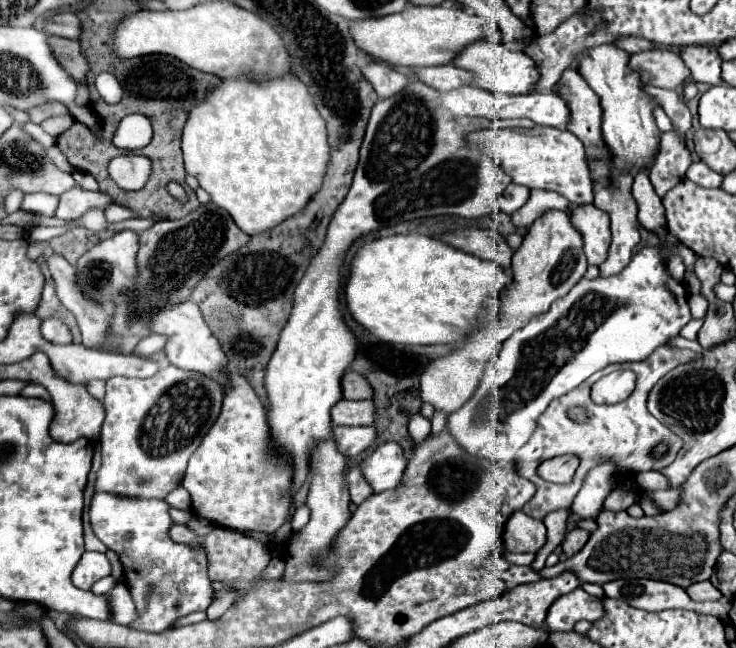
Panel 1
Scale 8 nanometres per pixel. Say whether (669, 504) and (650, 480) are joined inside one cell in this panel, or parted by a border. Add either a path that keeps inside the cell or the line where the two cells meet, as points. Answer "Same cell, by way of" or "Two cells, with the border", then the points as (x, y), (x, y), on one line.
Two cells, with the border (650, 491), (667, 490), (672, 487)

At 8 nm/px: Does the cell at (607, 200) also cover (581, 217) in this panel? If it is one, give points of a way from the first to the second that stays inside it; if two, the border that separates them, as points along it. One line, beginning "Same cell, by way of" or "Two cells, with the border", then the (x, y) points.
Two cells, with the border (594, 205), (608, 213), (612, 232), (612, 242), (607, 259), (598, 267)

